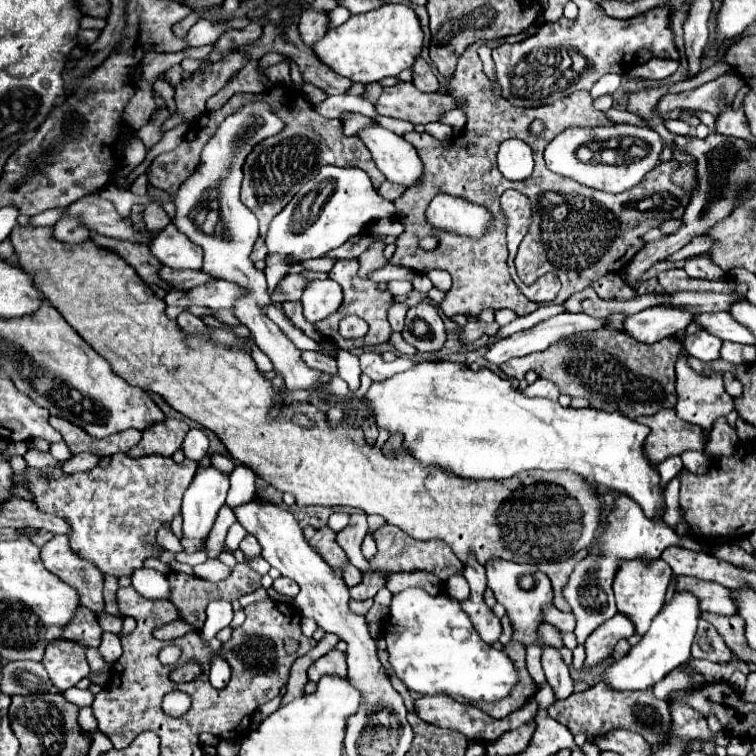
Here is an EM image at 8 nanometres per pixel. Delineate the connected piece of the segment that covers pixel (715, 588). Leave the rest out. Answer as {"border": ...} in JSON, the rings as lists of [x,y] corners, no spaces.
{"border":[[[692,576],[678,578],[676,590],[690,590],[700,600],[700,608],[724,616],[736,614],[736,602],[732,598],[732,592],[716,582],[706,582]]]}

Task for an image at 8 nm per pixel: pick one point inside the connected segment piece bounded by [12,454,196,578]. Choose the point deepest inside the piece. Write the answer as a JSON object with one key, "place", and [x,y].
{"place":[114,511]}

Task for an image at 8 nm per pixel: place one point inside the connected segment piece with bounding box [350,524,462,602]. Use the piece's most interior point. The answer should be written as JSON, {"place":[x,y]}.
{"place":[397,552]}

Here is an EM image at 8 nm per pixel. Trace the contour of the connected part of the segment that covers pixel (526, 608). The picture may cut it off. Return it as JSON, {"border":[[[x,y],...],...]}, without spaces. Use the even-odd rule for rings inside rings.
{"border":[[[488,560],[488,564],[484,564],[486,568],[486,576],[488,576],[488,588],[494,592],[496,600],[506,608],[508,618],[512,620],[512,628],[514,628],[514,640],[522,642],[524,646],[530,646],[538,640],[538,626],[542,622],[542,604],[552,602],[552,586],[550,580],[544,572],[540,572],[536,566],[532,564],[516,564],[516,562],[508,562],[508,560]],[[524,574],[530,574],[534,578],[534,588],[524,590],[518,582]]]}

